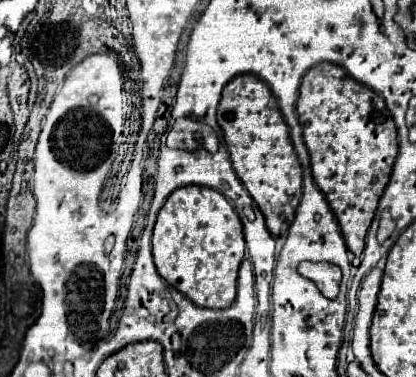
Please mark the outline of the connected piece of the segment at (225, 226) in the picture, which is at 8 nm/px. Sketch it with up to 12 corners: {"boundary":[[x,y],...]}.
{"boundary":[[215,189],[169,195],[155,267],[197,307],[235,301],[243,225]]}

